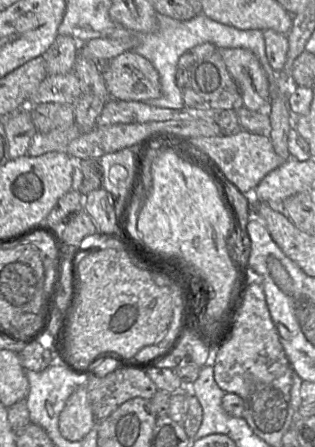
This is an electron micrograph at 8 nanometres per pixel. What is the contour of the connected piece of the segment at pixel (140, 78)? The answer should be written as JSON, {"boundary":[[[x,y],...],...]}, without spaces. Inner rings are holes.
{"boundary":[[[134,51],[122,53],[103,65],[103,79],[114,99],[145,103],[162,94],[157,70]]]}

